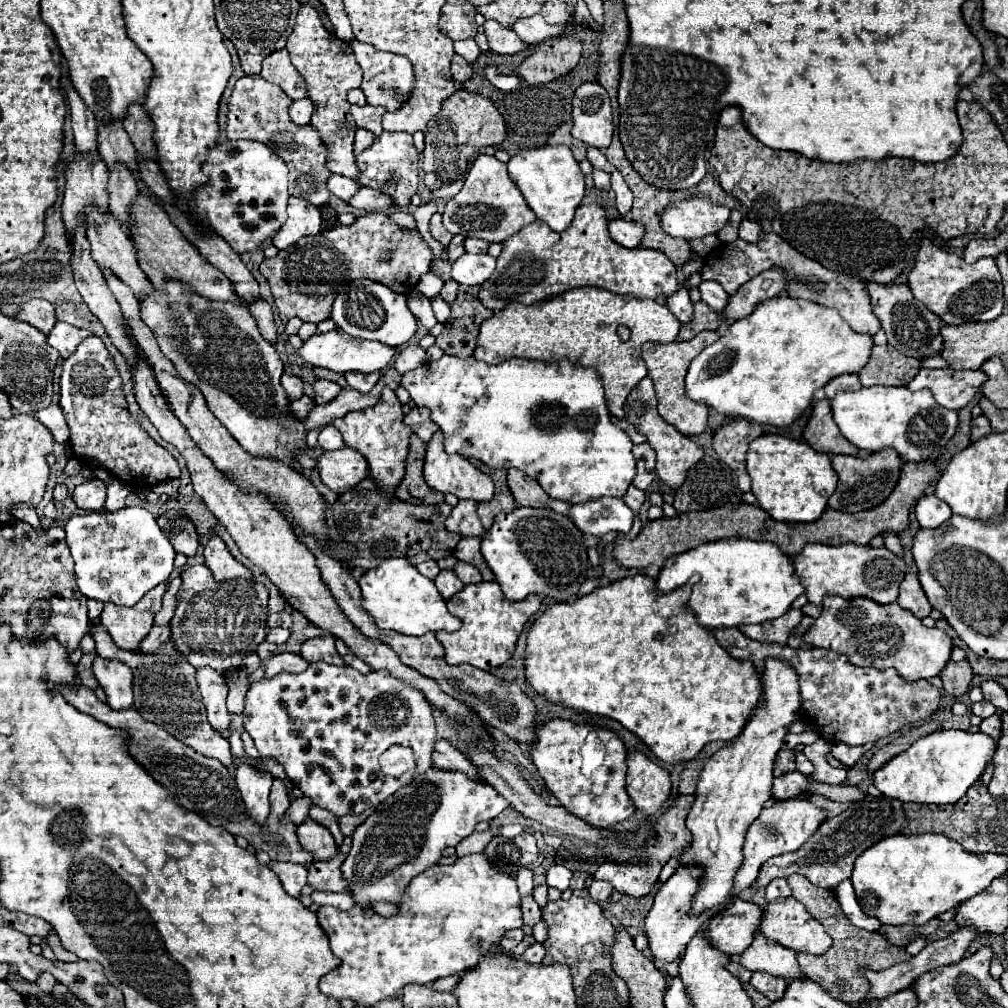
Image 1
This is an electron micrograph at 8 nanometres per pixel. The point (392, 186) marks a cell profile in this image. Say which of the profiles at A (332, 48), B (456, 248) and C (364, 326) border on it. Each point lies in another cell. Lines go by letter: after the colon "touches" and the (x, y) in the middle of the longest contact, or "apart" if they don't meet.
A: touches (356, 167)
B: apart
C: apart

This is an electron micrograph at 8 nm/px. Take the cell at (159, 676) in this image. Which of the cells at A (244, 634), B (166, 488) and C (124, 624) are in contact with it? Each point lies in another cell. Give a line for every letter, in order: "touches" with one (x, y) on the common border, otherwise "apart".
A: touches (187, 660)
B: apart
C: touches (114, 641)

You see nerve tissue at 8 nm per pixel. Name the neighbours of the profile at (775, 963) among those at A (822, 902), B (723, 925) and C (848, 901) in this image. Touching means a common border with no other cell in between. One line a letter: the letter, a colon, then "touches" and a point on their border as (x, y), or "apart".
A: touches (799, 965)
B: touches (750, 942)
C: apart

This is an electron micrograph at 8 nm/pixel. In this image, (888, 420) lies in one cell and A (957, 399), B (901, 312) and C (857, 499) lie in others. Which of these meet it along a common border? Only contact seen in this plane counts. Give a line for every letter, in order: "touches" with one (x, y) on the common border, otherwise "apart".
A: touches (932, 397)
B: apart
C: touches (894, 449)

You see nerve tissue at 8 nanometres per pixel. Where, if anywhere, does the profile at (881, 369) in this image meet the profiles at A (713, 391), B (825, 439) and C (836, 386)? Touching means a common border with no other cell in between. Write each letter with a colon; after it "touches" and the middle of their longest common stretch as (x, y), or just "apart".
A: touches (868, 360)
B: apart
C: touches (859, 380)

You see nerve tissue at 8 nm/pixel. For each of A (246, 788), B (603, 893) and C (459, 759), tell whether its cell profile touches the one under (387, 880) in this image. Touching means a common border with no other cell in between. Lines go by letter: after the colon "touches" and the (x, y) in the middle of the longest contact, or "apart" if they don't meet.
A: apart
B: apart
C: touches (456, 770)

